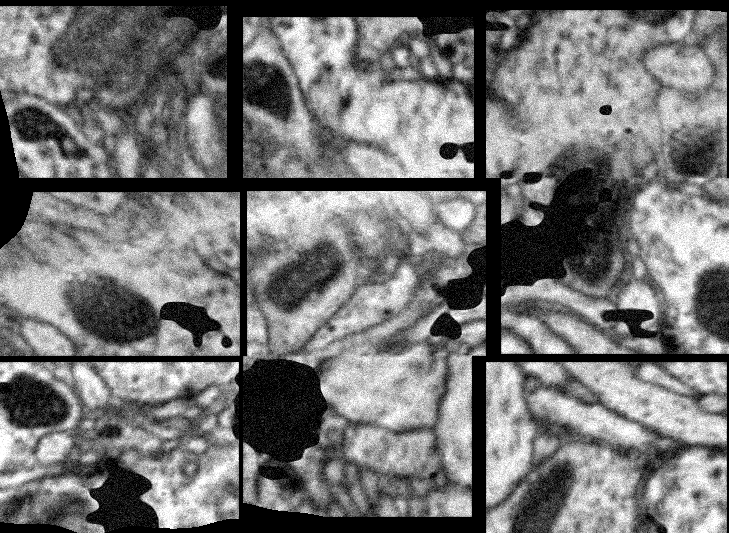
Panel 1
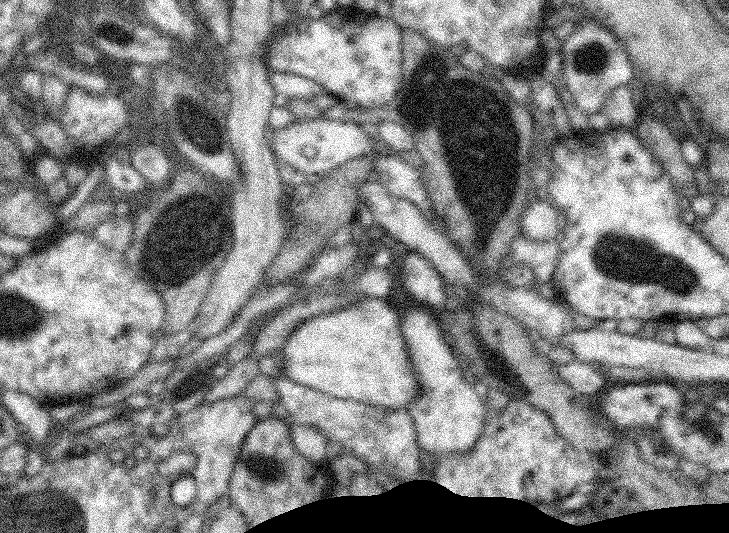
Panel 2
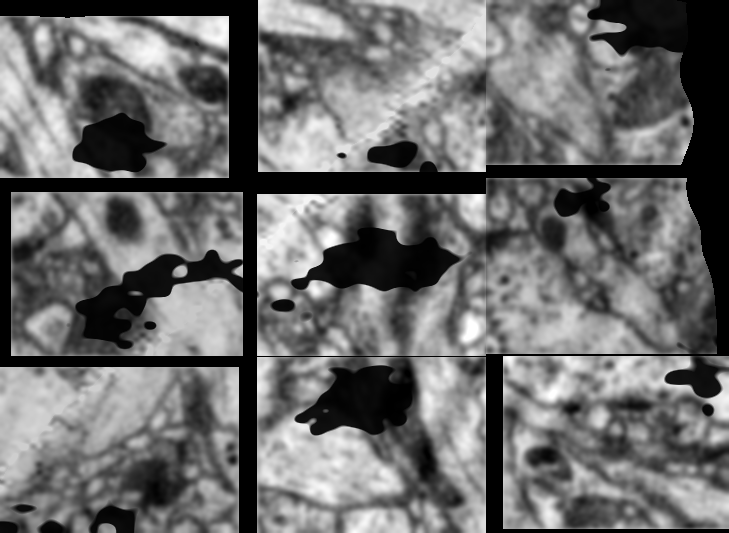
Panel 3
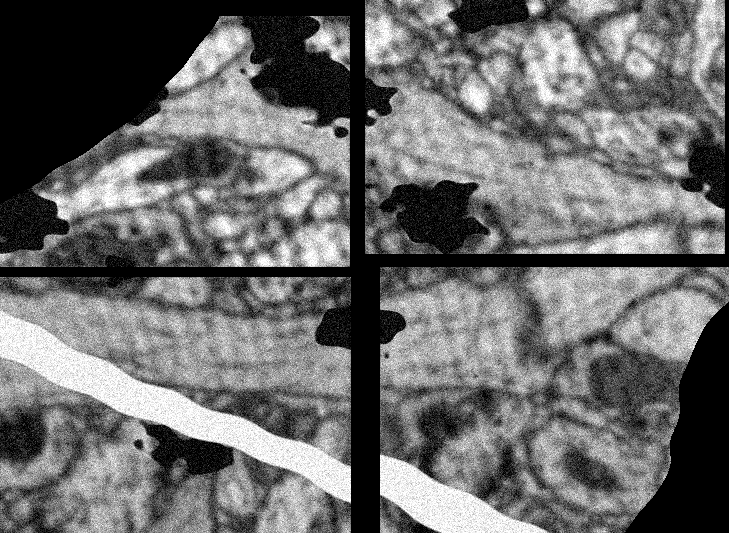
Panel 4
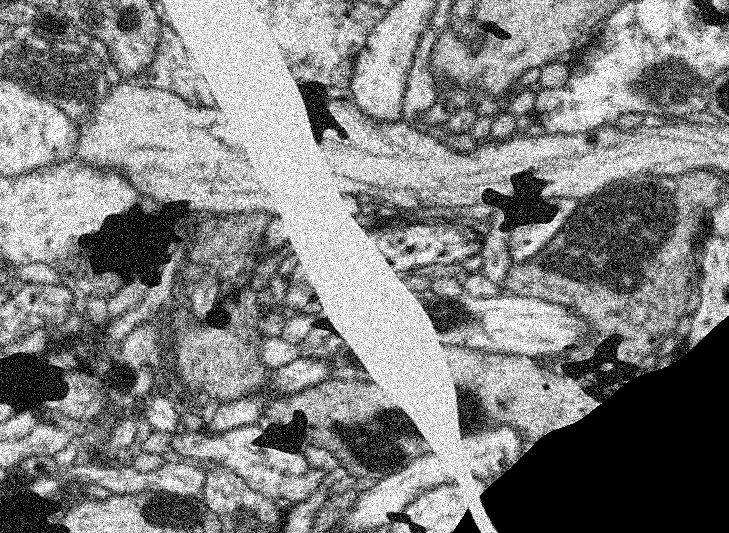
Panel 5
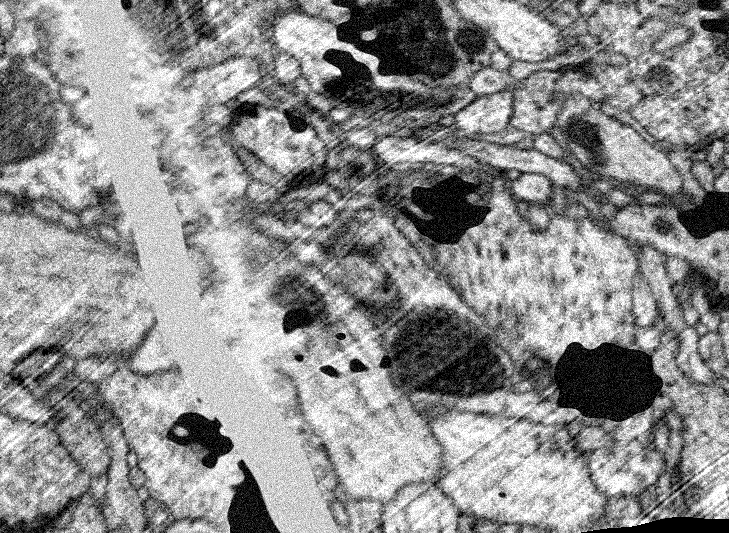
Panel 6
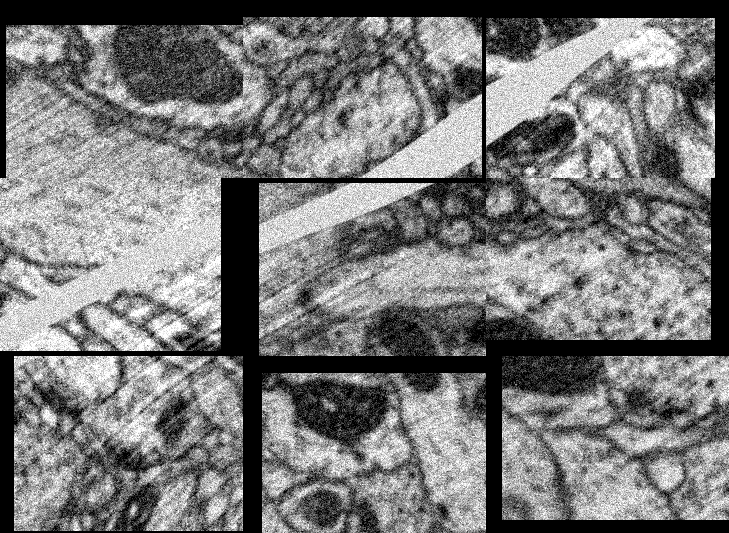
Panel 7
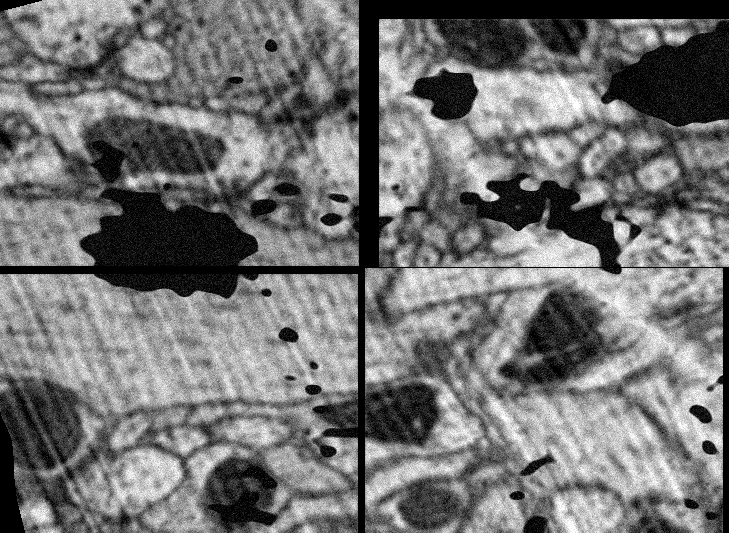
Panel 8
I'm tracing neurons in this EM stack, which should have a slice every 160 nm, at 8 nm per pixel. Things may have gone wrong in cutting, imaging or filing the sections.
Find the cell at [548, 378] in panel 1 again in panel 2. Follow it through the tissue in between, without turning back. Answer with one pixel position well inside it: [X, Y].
[422, 283]

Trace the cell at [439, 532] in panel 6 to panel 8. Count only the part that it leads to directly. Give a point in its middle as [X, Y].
[579, 513]

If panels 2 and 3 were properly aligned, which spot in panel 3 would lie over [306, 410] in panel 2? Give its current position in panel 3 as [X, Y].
[212, 514]

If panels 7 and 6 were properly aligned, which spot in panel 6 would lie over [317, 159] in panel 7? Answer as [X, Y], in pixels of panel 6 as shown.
[223, 175]

